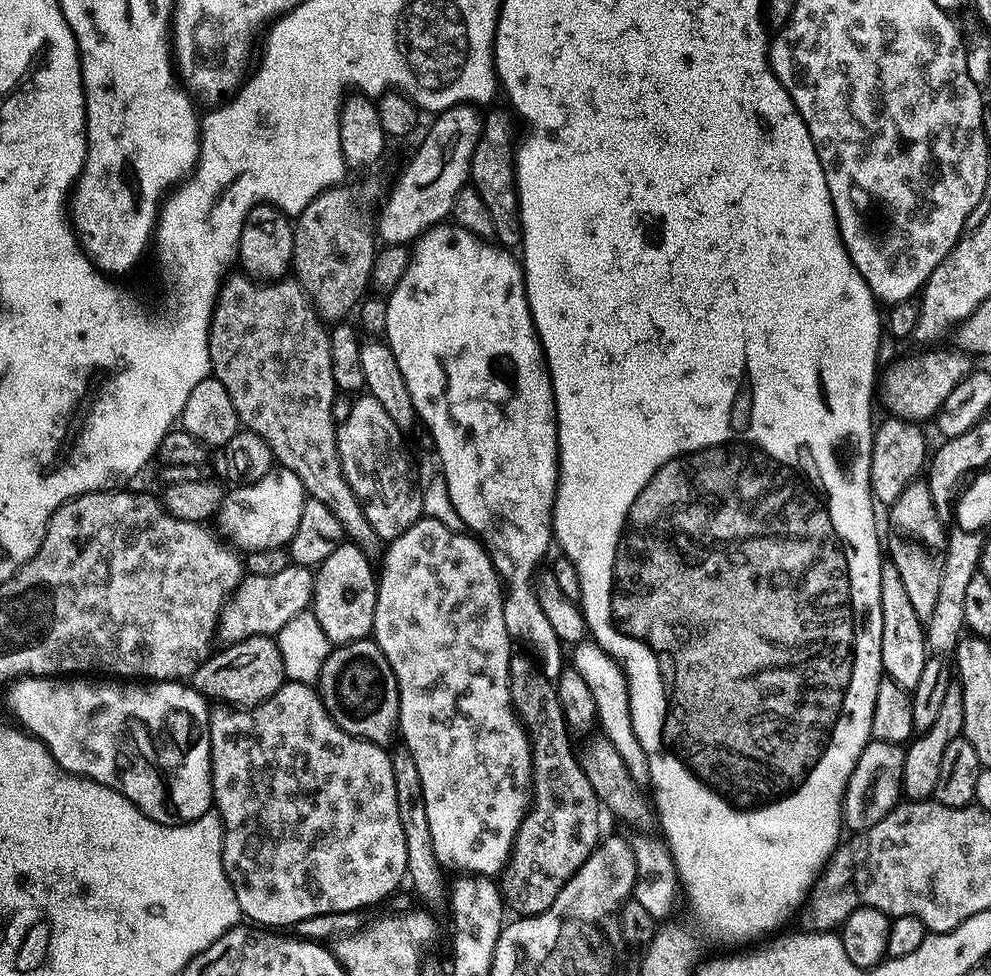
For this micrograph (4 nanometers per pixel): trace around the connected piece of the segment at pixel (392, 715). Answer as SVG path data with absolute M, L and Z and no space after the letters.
M365 638L333 647L322 666L318 691L330 718L346 734L381 746L388 746L392 735L397 735L400 722L398 686L394 670L375 639Z

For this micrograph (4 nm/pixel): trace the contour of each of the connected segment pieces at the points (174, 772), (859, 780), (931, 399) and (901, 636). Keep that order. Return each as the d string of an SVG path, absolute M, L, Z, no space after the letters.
M20 678L11 685L12 708L19 723L36 739L44 743L59 764L68 772L90 778L99 784L113 788L115 792L134 802L152 820L160 824L179 824L202 818L213 807L212 799L212 755L210 754L210 738L208 737L208 714L210 711L205 697L195 688L184 682L116 682L120 684L91 684L88 678Z
M869 739L858 762L848 779L842 805L842 824L845 829L853 828L856 834L863 834L870 826L882 822L886 814L896 807L904 787L905 749L889 740Z
M926 352L920 356L902 358L892 363L881 373L878 384L878 400L889 411L887 412L895 419L910 420L913 422L924 422L924 419L931 419L949 397L951 390L965 375L966 367L961 360L963 357L957 353L950 352Z
M890 562L880 566L880 601L882 602L882 662L883 675L898 681L904 688L918 686L918 678L922 674L922 666L930 659L925 644L925 625L914 614L914 606L906 595L906 585L902 582L902 574L898 574L898 566Z

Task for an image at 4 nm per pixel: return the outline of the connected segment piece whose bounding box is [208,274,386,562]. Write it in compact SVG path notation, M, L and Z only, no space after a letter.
M235 274L229 275L220 285L220 295L216 302L216 309L212 312L212 325L208 331L208 349L210 350L210 358L212 359L211 375L218 382L222 382L222 386L226 386L226 394L230 394L230 398L234 402L234 410L238 414L241 425L249 432L257 432L261 438L266 441L270 446L275 463L279 465L279 467L285 468L286 470L294 470L294 474L298 474L298 478L302 482L305 493L307 493L311 499L322 502L322 506L326 506L326 510L330 510L330 514L334 514L334 518L338 518L338 522L342 522L342 530L344 531L345 537L347 537L351 543L358 545L362 550L362 554L366 554L369 560L373 562L379 561L386 551L385 541L380 539L380 535L374 530L374 526L370 526L370 522L366 518L366 514L362 510L362 506L358 502L358 498L354 494L350 482L346 482L336 450L337 421L332 418L332 400L338 395L338 389L334 382L332 367L330 366L330 342L328 341L328 332L326 331L325 325L318 319L316 309L312 307L303 288L292 278L260 283L253 282L249 277L243 274L237 274L237 276L235 276Z

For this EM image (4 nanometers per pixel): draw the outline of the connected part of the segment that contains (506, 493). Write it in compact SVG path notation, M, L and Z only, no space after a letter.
M441 222L435 226L428 228L427 231L423 231L414 240L411 245L412 257L408 260L408 265L404 268L404 273L400 276L400 281L396 284L396 289L392 292L392 297L387 297L386 303L388 305L388 313L386 314L386 326L384 331L386 333L386 343L391 348L394 358L398 362L398 370L402 370L402 378L406 378L406 390L410 390L410 398L414 402L416 407L416 414L421 425L425 424L428 427L428 432L432 435L432 440L436 443L436 452L440 455L440 464L442 469L442 475L446 480L446 486L449 487L450 502L453 503L454 508L461 514L461 518L466 526L477 524L480 527L478 531L479 539L482 541L485 548L488 549L493 564L496 565L496 571L505 581L506 592L509 597L512 596L513 601L516 602L532 602L536 598L536 589L533 583L530 581L532 573L531 565L536 560L536 555L540 556L548 548L548 543L551 545L554 540L554 533L552 531L552 504L556 500L556 486L558 483L558 477L560 474L560 447L556 441L556 399L554 398L554 390L552 389L552 373L548 371L548 362L544 359L544 347L540 344L540 337L536 335L536 327L532 321L532 311L528 305L528 295L524 289L524 274L521 265L518 263L511 251L505 250L503 247L497 246L495 243L489 242L487 239L478 237L472 232L468 232L467 229L461 228L452 222Z

